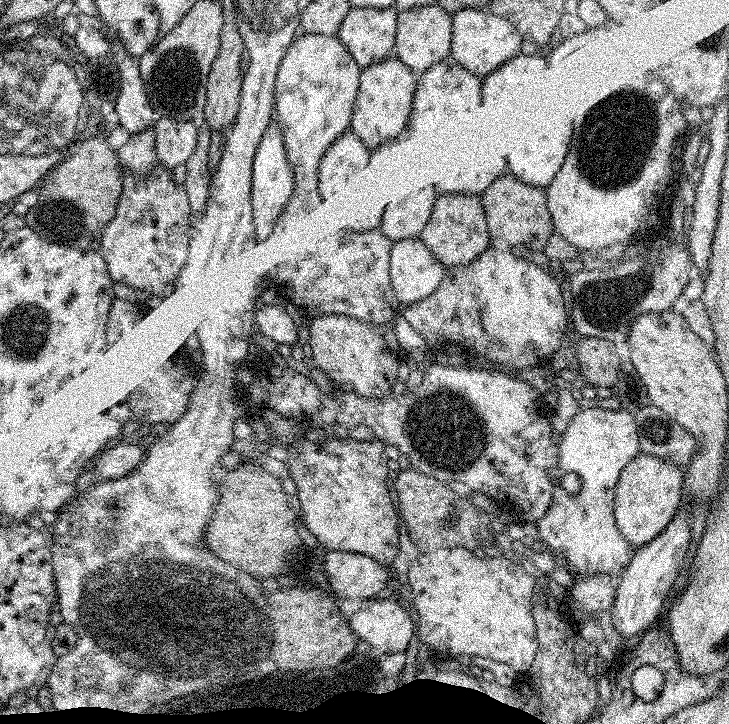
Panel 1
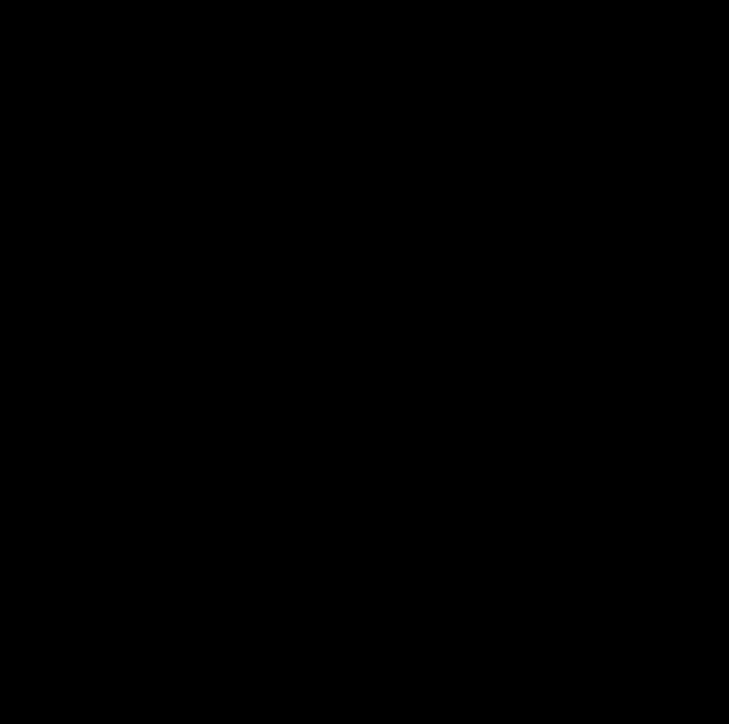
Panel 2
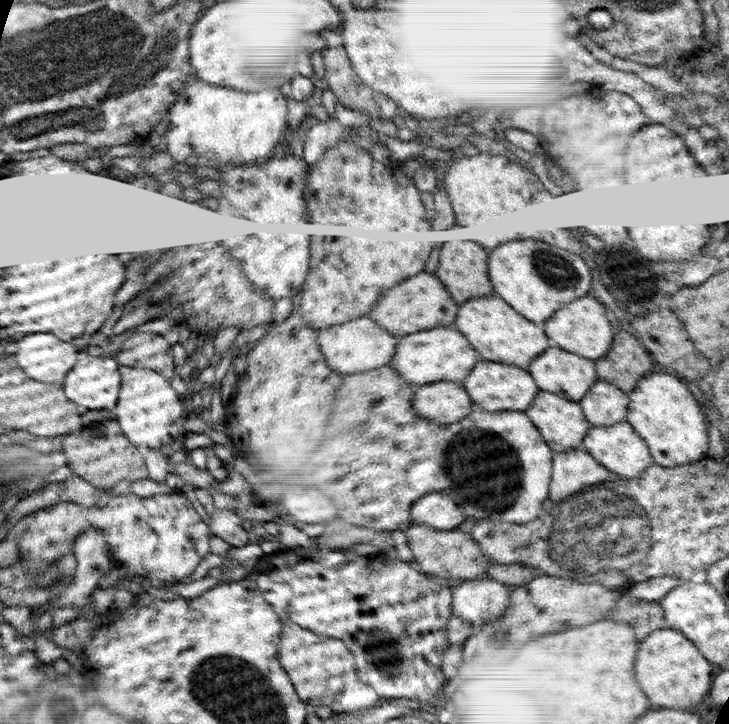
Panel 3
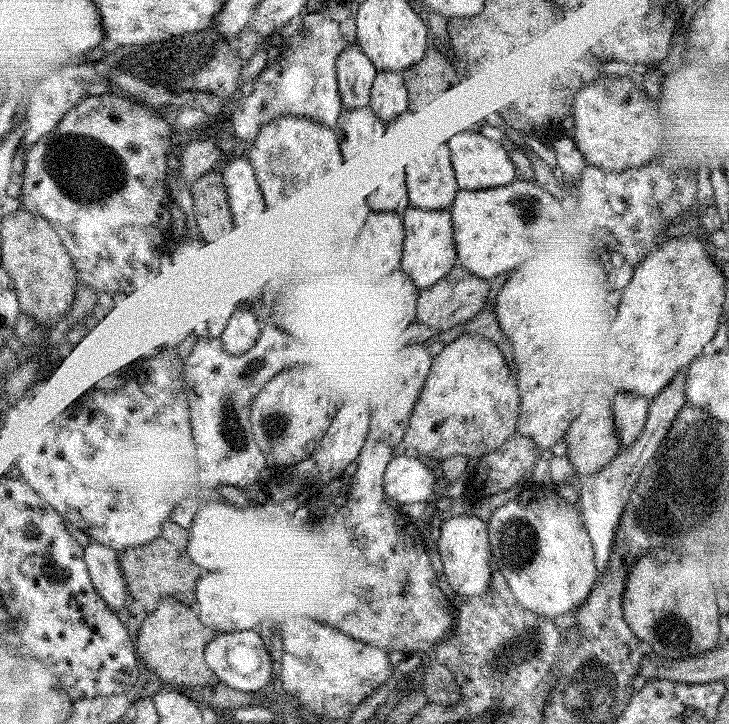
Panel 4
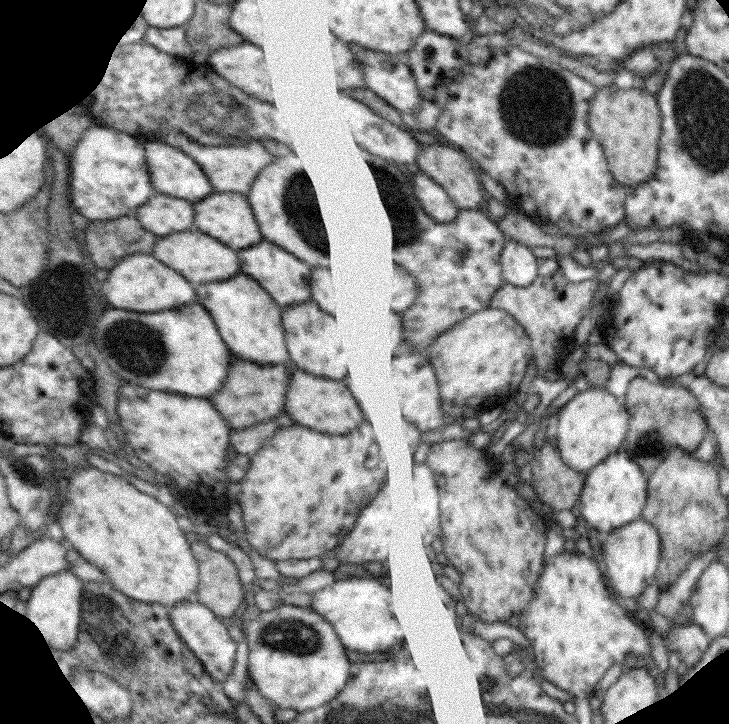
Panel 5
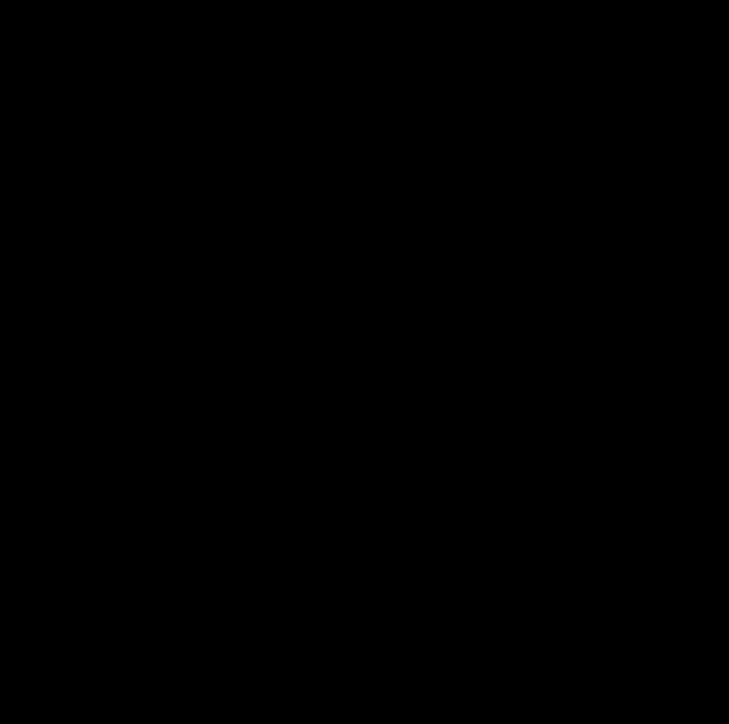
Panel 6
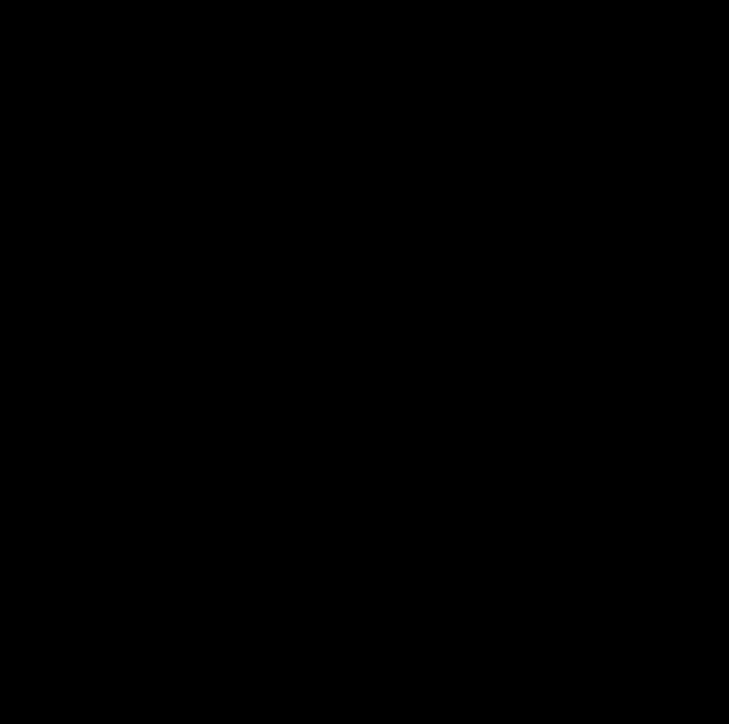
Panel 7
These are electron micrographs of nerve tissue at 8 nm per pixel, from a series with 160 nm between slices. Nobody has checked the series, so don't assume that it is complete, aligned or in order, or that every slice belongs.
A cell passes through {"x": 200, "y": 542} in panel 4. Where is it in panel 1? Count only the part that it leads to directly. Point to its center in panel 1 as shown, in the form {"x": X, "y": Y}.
{"x": 349, "y": 503}

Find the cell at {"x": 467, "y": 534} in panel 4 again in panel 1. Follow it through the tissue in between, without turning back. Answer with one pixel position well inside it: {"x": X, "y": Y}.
{"x": 600, "y": 441}

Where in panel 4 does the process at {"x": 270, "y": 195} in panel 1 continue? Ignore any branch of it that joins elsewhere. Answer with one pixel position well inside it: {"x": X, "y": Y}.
{"x": 245, "y": 200}

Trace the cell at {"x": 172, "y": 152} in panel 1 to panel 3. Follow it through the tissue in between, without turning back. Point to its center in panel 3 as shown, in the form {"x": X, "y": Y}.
{"x": 478, "y": 602}

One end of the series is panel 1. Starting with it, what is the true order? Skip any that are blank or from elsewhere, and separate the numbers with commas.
1, 3, 5, 4

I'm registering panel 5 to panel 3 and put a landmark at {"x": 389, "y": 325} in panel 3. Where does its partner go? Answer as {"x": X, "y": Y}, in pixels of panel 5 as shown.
{"x": 335, "y": 396}

